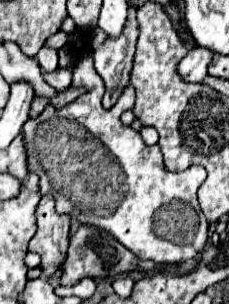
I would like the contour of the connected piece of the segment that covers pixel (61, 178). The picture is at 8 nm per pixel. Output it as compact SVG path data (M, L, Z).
M82 53L80 63L74 67L74 75L76 79L72 81L72 87L84 85L88 93L80 95L74 103L68 103L68 107L64 109L54 111L54 107L48 107L46 111L42 111L42 115L38 115L38 119L28 121L21 130L26 139L28 169L40 177L40 193L50 191L56 199L58 213L68 213L84 225L94 225L108 231L138 259L150 259L154 263L168 265L196 257L204 249L208 239L208 221L202 215L202 211L198 211L196 199L196 191L206 179L206 169L194 165L180 173L166 171L162 151L158 151L158 145L146 147L142 143L140 133L136 133L132 127L122 125L120 115L126 109L130 109L130 105L134 105L132 87L126 87L122 99L118 99L118 105L114 105L110 111L100 107L104 83L100 75L94 71L92 53Z

